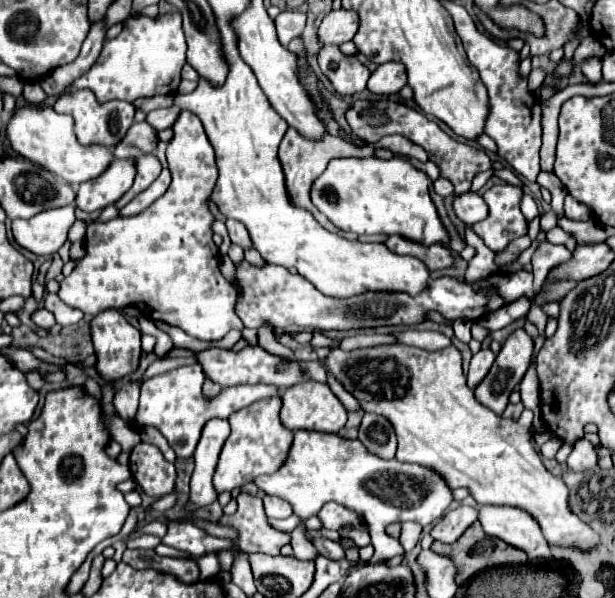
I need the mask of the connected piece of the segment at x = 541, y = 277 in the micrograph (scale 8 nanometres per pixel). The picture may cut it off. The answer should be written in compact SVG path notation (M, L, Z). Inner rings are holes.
M544 240L535 255L533 255L533 286L535 293L537 294L541 290L541 285L549 273L551 267L555 267L557 263L565 263L565 261L571 261L571 251L565 247L565 245L551 245Z

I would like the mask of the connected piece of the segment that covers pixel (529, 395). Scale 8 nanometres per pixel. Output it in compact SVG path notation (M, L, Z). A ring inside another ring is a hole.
M533 357L530 368L527 370L527 373L519 384L519 392L524 407L533 411L533 424L538 427L543 425L543 419L541 415L539 381L535 367L535 357Z

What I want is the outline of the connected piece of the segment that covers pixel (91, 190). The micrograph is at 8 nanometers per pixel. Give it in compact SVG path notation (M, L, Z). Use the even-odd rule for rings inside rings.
M113 159L97 179L77 185L77 207L93 213L113 205L133 185L135 175L135 159Z

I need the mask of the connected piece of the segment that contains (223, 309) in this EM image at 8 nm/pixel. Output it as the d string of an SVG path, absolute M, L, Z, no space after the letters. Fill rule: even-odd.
M181 111L171 129L173 139L167 145L167 161L173 179L169 189L139 215L117 217L107 223L91 223L85 237L85 257L79 261L73 273L61 281L59 297L69 307L81 309L89 315L97 315L109 307L123 309L125 305L135 305L145 317L153 321L159 319L169 325L177 325L187 335L201 341L219 341L229 333L231 327L239 327L235 323L241 323L241 319L235 313L237 291L221 275L219 249L211 239L213 215L209 211L209 193L217 179L215 155L195 113Z

